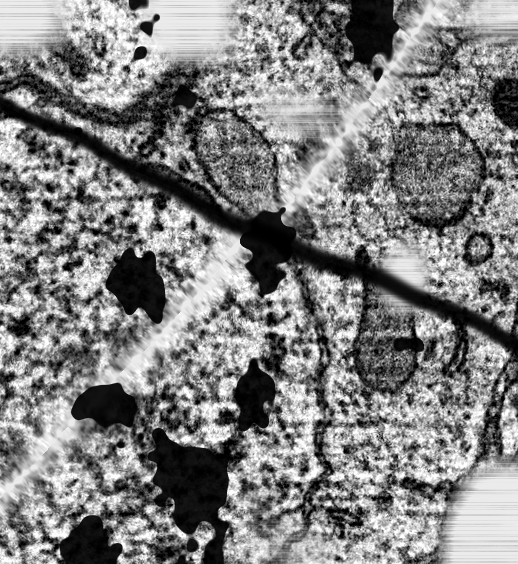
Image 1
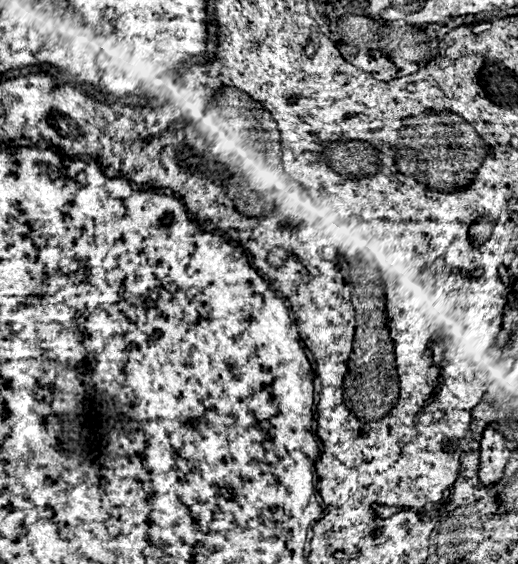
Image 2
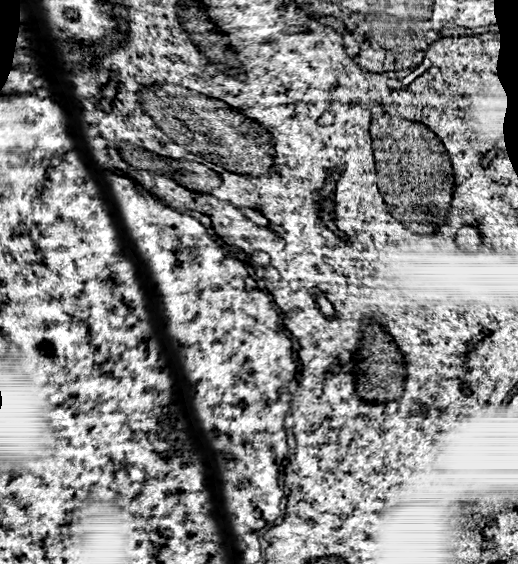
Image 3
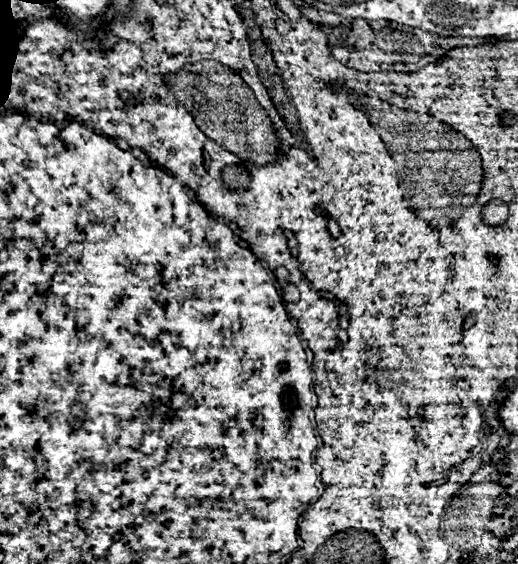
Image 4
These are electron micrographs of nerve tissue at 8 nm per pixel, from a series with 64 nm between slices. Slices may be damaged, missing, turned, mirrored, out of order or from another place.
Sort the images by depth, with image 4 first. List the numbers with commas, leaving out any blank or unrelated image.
4, 3, 1, 2

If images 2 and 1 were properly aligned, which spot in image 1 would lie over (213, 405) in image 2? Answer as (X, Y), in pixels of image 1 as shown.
(220, 372)

